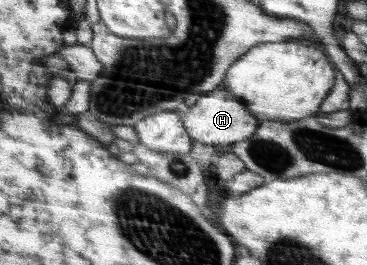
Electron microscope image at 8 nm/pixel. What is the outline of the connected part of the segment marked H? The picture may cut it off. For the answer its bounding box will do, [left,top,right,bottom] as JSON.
[184,89,260,146]

